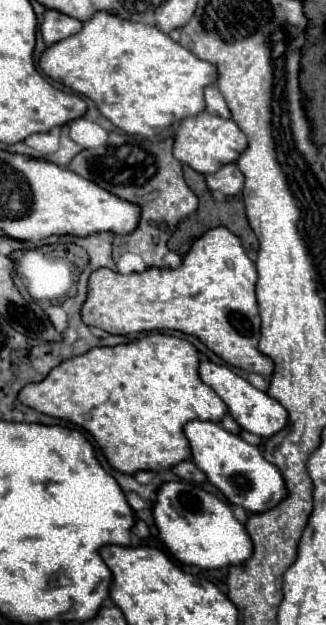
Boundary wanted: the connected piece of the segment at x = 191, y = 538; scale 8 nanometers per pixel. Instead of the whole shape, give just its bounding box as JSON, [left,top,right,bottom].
[154,482,254,570]

